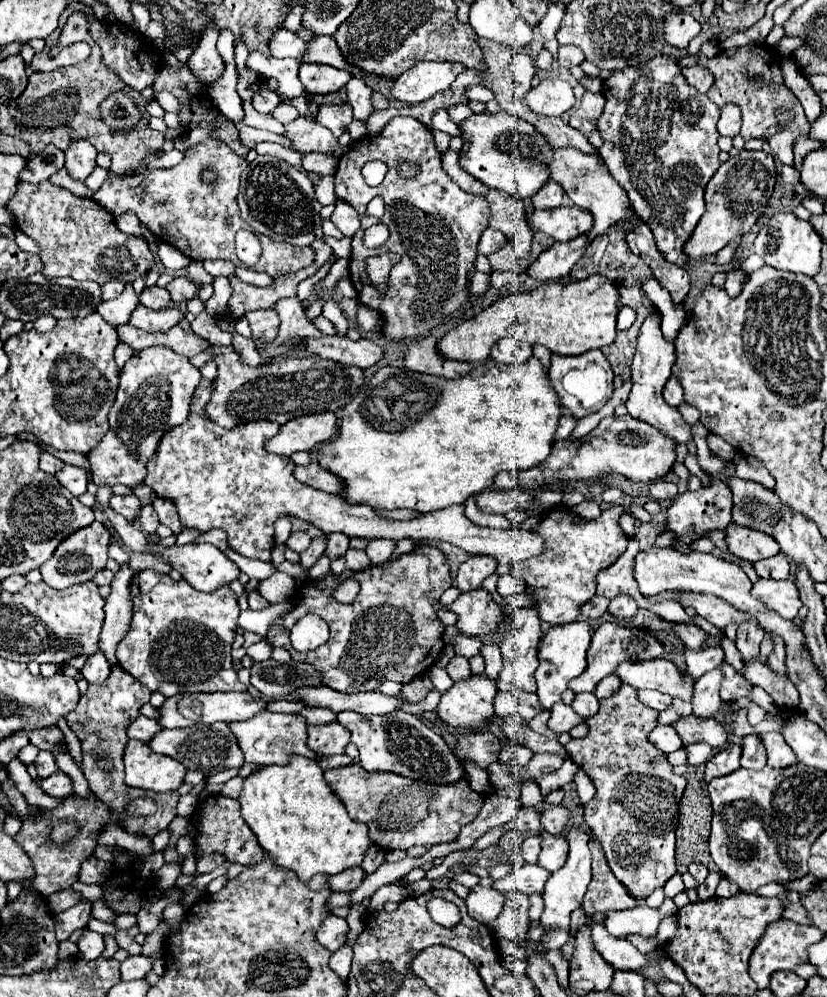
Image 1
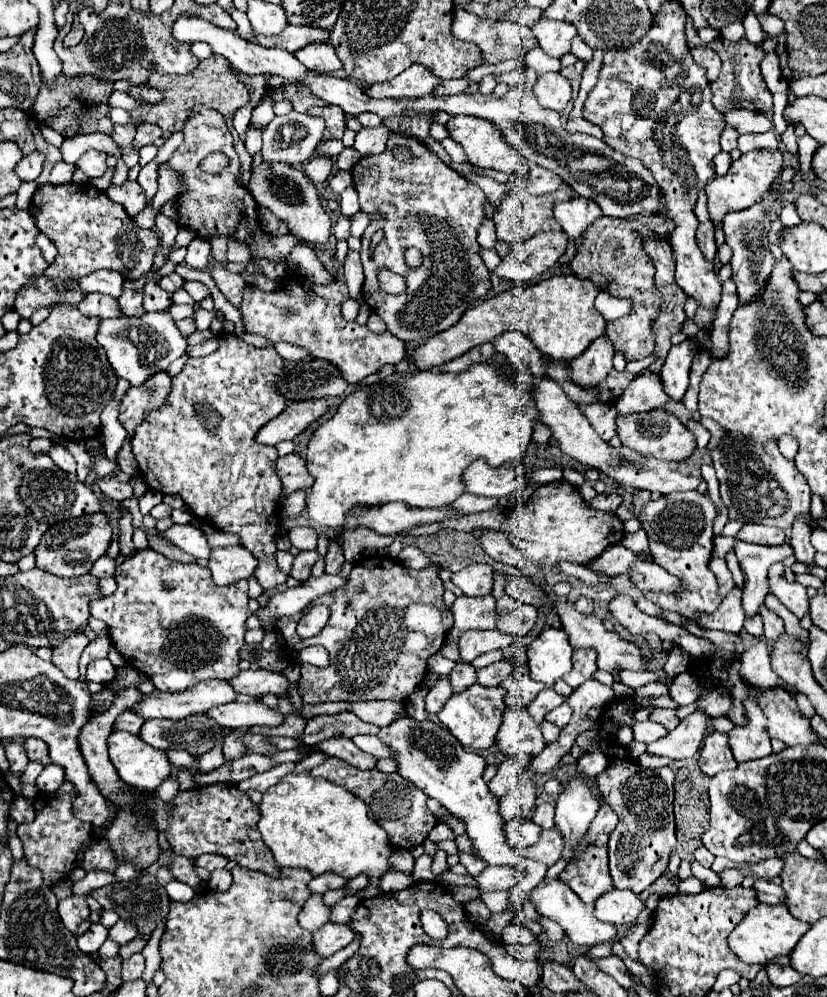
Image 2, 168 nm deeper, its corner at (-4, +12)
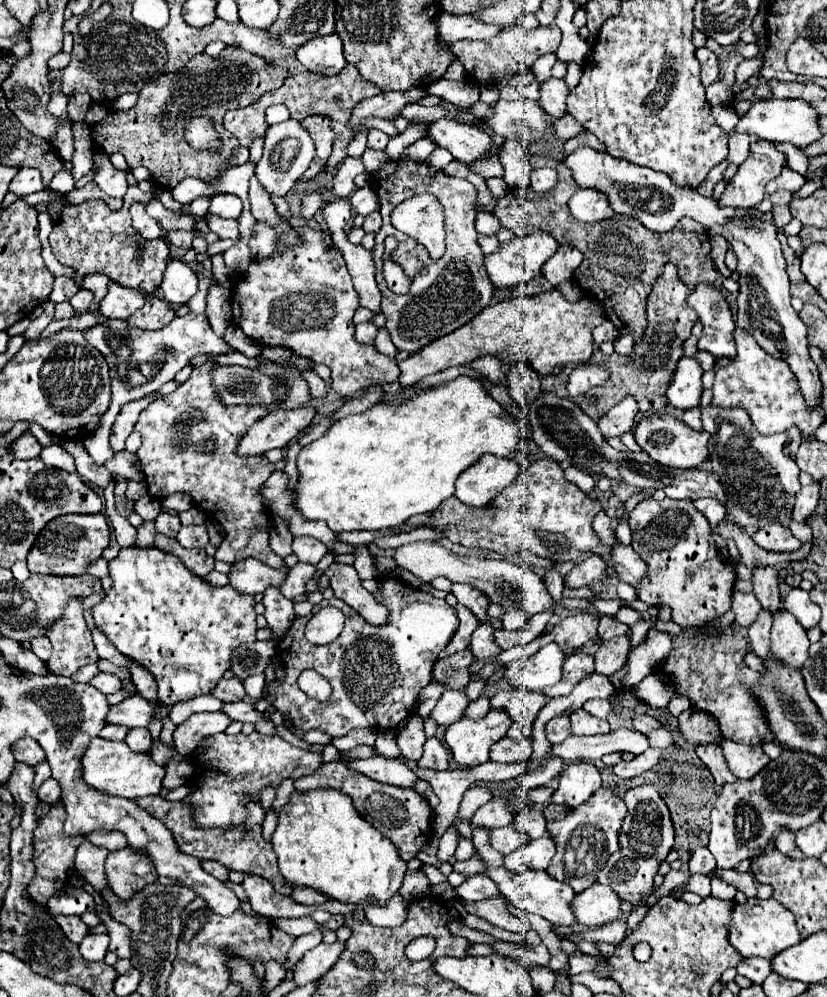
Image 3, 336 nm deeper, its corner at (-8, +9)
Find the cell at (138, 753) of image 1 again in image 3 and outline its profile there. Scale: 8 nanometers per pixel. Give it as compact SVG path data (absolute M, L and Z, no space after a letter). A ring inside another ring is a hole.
M94 738L82 756L82 778L88 786L108 796L120 798L142 798L148 794L160 794L164 768L158 766L150 754L132 752L124 742L110 742L104 738Z

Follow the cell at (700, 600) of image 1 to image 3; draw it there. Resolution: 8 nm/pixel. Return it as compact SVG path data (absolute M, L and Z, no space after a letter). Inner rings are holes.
M616 544L610 548L608 556L620 582L636 586L646 576L646 562L640 560L638 554L630 546Z

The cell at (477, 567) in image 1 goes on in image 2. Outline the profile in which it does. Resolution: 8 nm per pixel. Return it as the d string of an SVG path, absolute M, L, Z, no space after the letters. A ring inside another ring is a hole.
M474 563L452 575L452 581L468 597L488 595L492 591L492 567L486 563Z

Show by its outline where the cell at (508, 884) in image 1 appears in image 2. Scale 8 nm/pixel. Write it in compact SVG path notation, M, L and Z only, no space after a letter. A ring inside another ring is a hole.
M488 865L476 877L476 881L484 891L500 891L500 889L512 889L520 877L522 877L522 871L510 869L510 865Z

